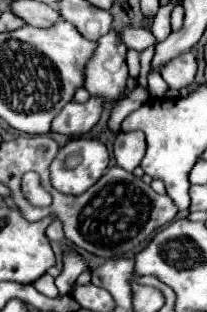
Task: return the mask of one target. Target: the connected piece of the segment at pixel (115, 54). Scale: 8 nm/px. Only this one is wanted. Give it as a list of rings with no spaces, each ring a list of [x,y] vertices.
[[[109,32],[97,40],[97,48],[83,70],[85,88],[91,94],[101,94],[105,102],[113,102],[123,96],[129,76],[125,52],[127,48],[115,32]]]

